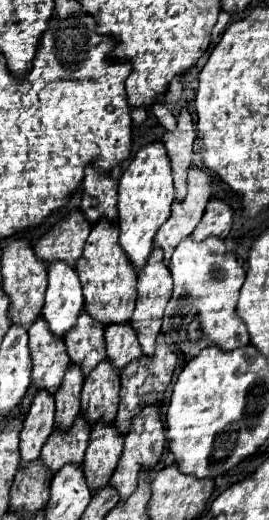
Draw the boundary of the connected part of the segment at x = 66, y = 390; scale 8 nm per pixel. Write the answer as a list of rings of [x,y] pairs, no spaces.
[[[70,366],[66,370],[64,382],[56,392],[56,426],[70,426],[80,412],[80,392],[82,392],[84,376],[78,366]]]

